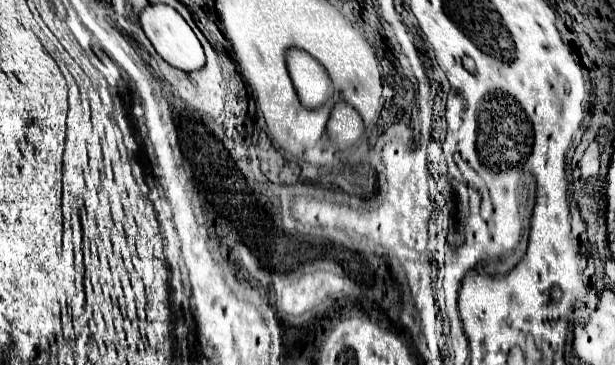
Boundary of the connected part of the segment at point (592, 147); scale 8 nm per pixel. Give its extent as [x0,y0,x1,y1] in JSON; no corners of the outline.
[581,142,599,178]

